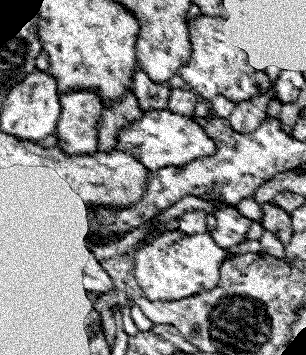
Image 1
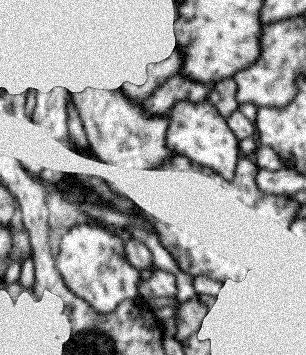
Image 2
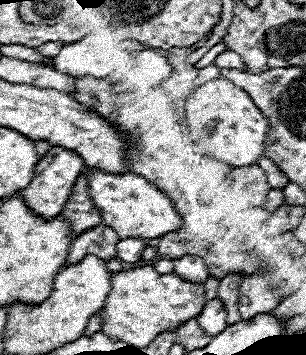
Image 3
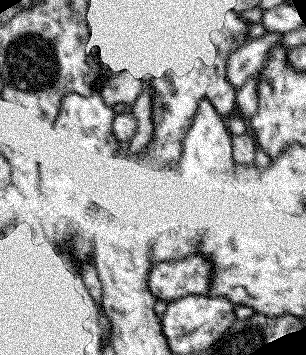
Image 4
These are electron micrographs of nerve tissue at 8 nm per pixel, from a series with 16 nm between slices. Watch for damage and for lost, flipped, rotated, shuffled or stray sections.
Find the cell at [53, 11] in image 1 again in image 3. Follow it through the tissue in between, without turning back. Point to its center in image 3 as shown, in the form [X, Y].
[14, 256]

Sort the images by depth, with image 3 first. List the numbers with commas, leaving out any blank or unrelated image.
3, 1, 4, 2

